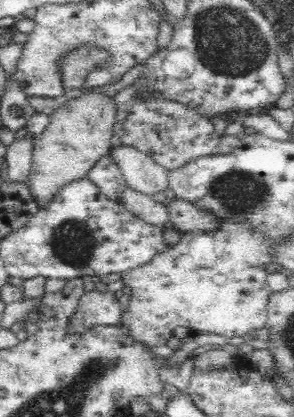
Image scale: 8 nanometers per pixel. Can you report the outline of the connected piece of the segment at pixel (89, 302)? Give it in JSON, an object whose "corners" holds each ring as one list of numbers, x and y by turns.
{"corners":[[85,293,78,302,77,311,73,315,71,335,82,334,91,326,113,326,121,322,122,311,114,293]]}

